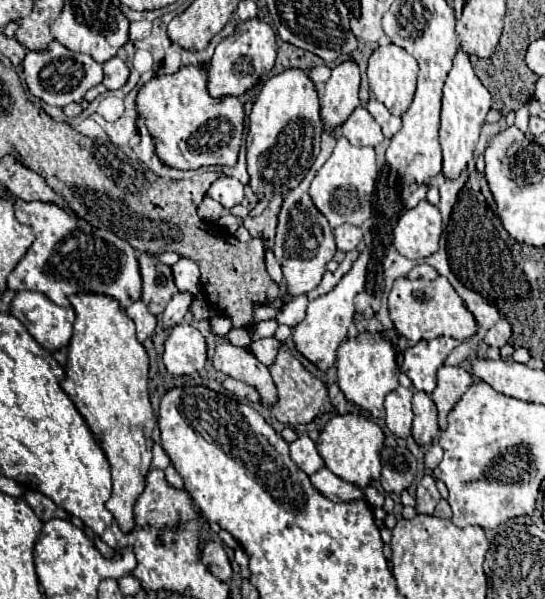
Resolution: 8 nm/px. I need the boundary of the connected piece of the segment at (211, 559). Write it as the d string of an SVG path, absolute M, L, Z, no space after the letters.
M206 542L202 552L200 552L200 562L222 582L228 582L232 576L232 568L230 568L230 560L224 552L224 548L216 542Z

